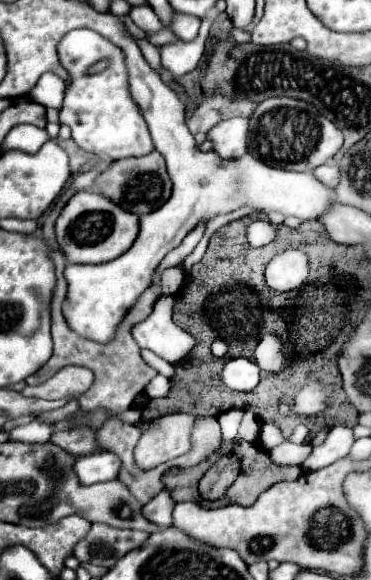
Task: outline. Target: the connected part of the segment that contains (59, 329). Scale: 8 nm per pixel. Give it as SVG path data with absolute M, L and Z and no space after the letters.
M52 252L52 260L56 264L56 276L58 276L58 286L56 286L56 294L54 294L54 302L52 302L52 338L54 338L54 352L50 356L50 360L38 368L36 374L32 374L30 378L26 378L26 384L34 386L34 384L42 384L46 382L50 376L54 376L60 368L64 366L86 366L94 372L94 384L88 392L84 392L78 402L80 402L80 410L78 410L78 418L84 418L88 416L90 412L102 408L102 410L108 410L110 414L120 414L120 412L126 412L128 408L132 408L136 396L142 394L142 390L146 388L146 384L158 374L154 368L150 368L142 356L140 356L140 348L138 344L134 342L132 338L132 328L146 320L156 304L156 300L160 296L166 296L166 294L176 294L182 286L182 268L168 268L162 272L162 280L158 286L154 288L148 288L142 298L138 300L138 304L134 306L134 310L130 310L130 314L124 318L122 326L118 326L118 334L112 342L108 344L98 344L98 342L92 342L92 340L86 340L86 338L80 338L76 332L70 330L70 326L66 324L64 316L62 316L62 302L66 298L66 280L62 276L62 270L66 266L66 258L62 252Z

